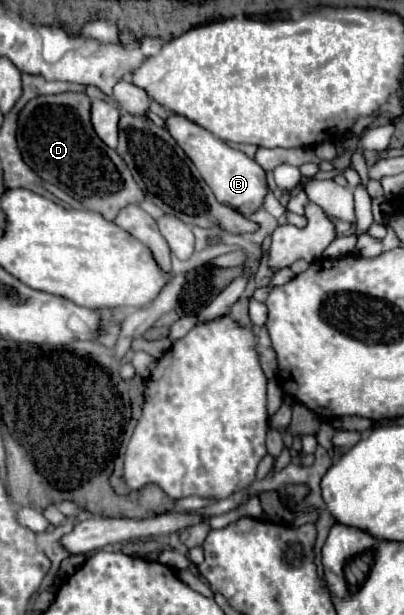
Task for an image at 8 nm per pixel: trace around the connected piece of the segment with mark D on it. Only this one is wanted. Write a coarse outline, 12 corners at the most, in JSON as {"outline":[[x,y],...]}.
{"outline":[[90,97],[30,99],[24,163],[114,221],[144,199],[90,123]]}

